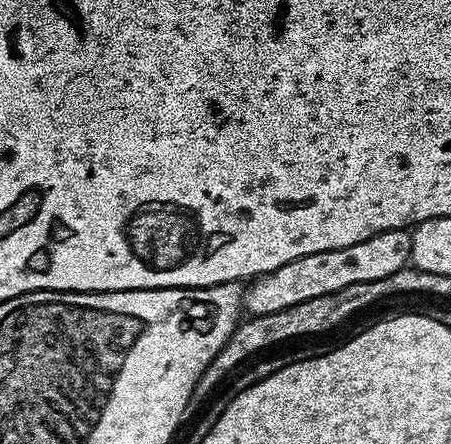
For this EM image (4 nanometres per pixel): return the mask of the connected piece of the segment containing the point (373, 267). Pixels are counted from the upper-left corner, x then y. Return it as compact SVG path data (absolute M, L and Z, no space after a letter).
M404 229L385 230L348 248L300 256L300 260L292 260L272 272L255 277L245 287L245 313L253 316L280 312L280 308L292 308L292 304L300 304L303 300L312 300L315 296L324 296L328 292L340 292L340 288L348 288L348 284L384 280L411 265L411 252L412 233L409 229Z

